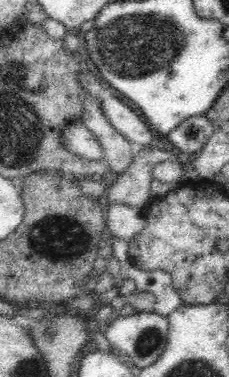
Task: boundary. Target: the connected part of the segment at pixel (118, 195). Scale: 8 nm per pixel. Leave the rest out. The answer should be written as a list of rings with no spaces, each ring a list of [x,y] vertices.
[[[166,147],[136,148],[136,154],[130,167],[105,192],[108,204],[124,204],[144,208],[150,201],[150,184],[152,168],[162,162],[179,162],[187,165],[185,157],[174,149]]]

